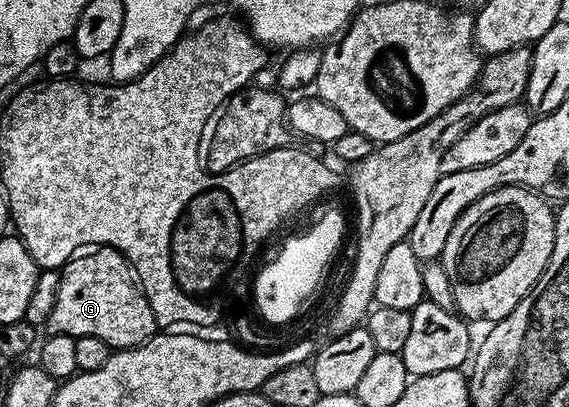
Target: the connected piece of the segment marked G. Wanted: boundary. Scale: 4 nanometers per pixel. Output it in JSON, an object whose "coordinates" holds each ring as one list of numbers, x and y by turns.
{"coordinates":[[103,250,94,257,83,258,74,262,66,274,60,274,57,288,57,304,53,304,53,312,47,317,46,329,52,334,68,334,75,339,81,336,97,336,97,340,105,340,113,348,130,348,148,342,157,333,157,323,153,316,153,308,149,308,138,291,131,286,127,268,115,254]]}

